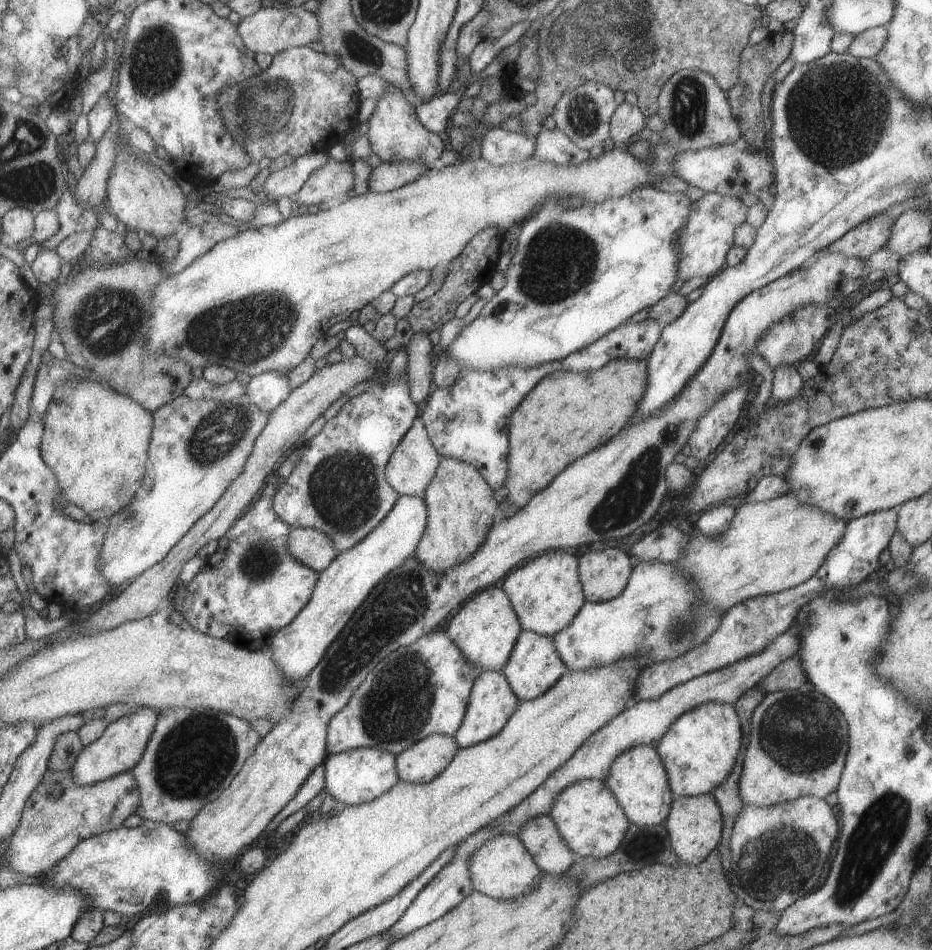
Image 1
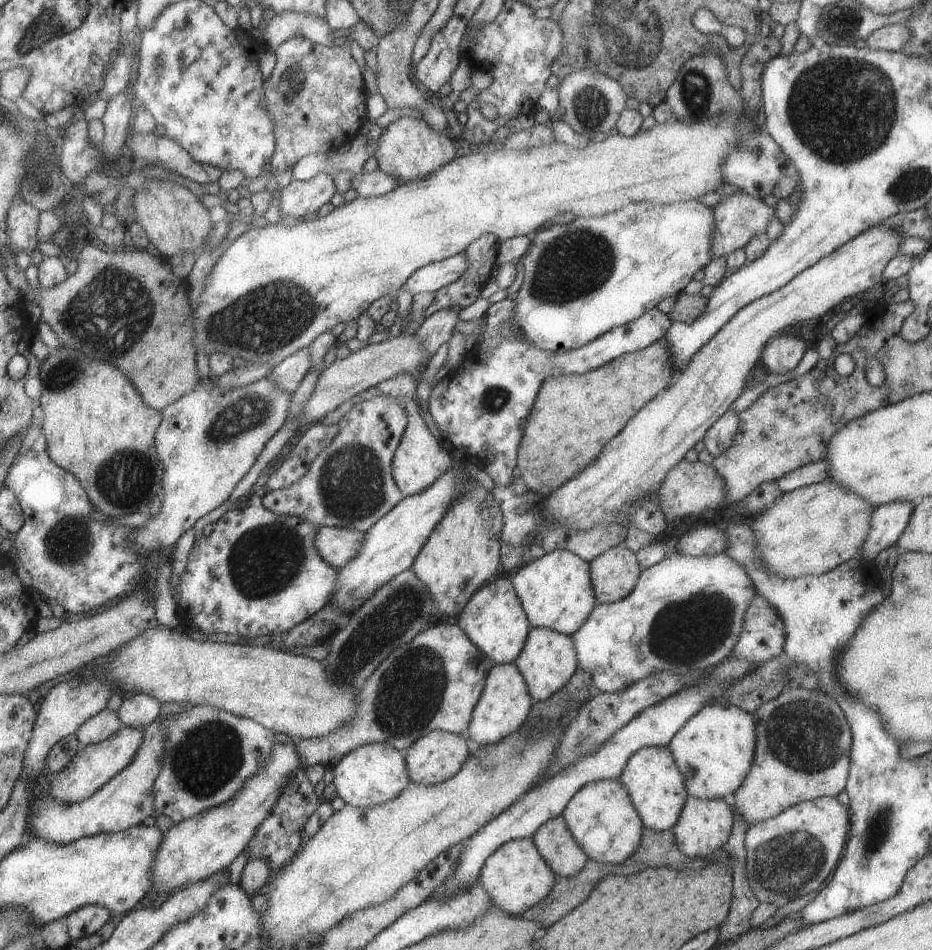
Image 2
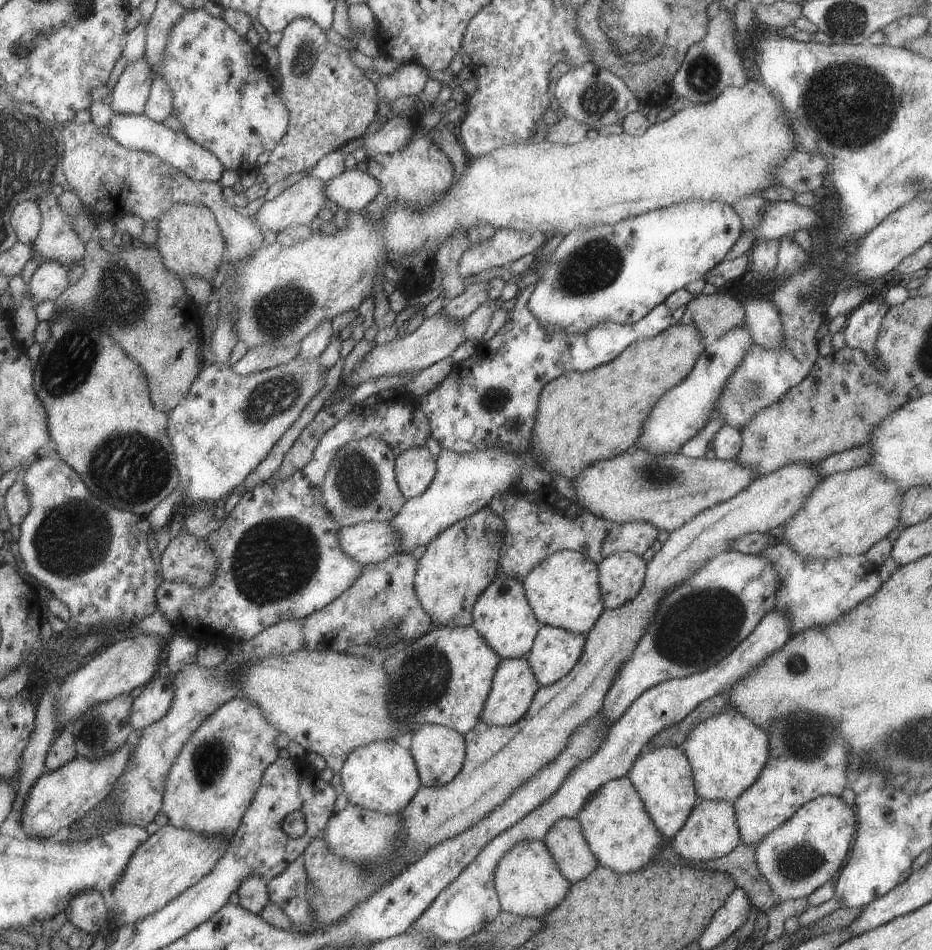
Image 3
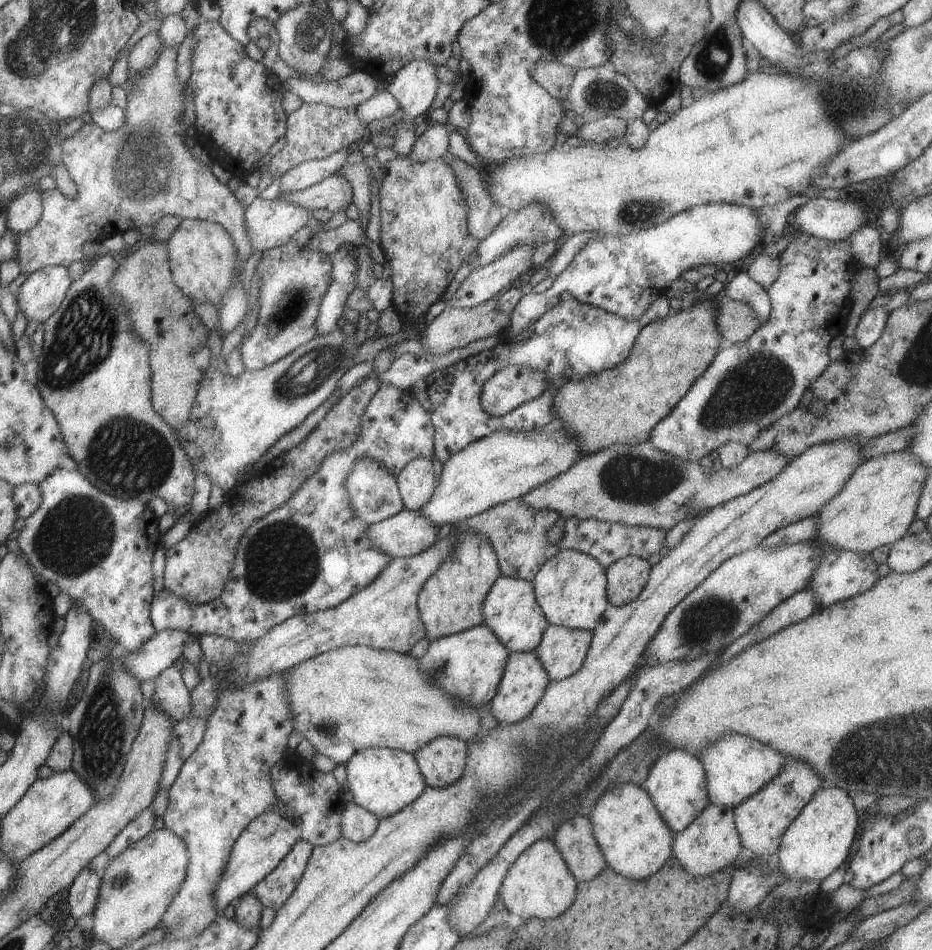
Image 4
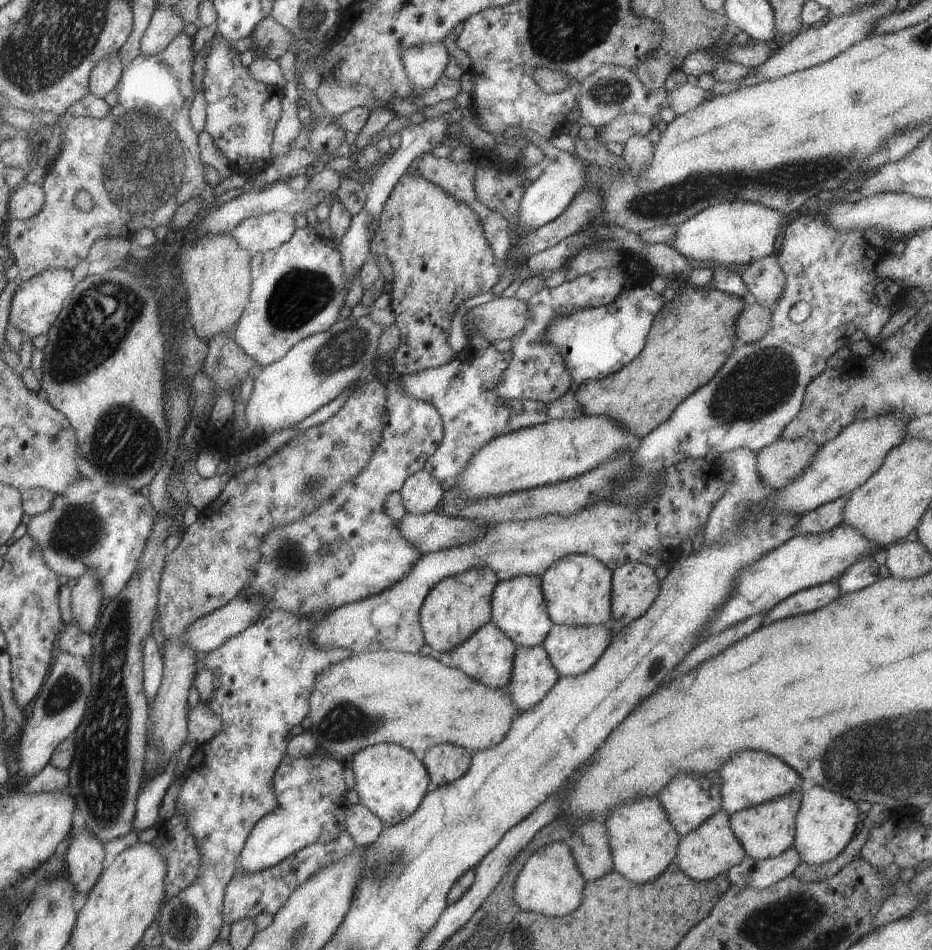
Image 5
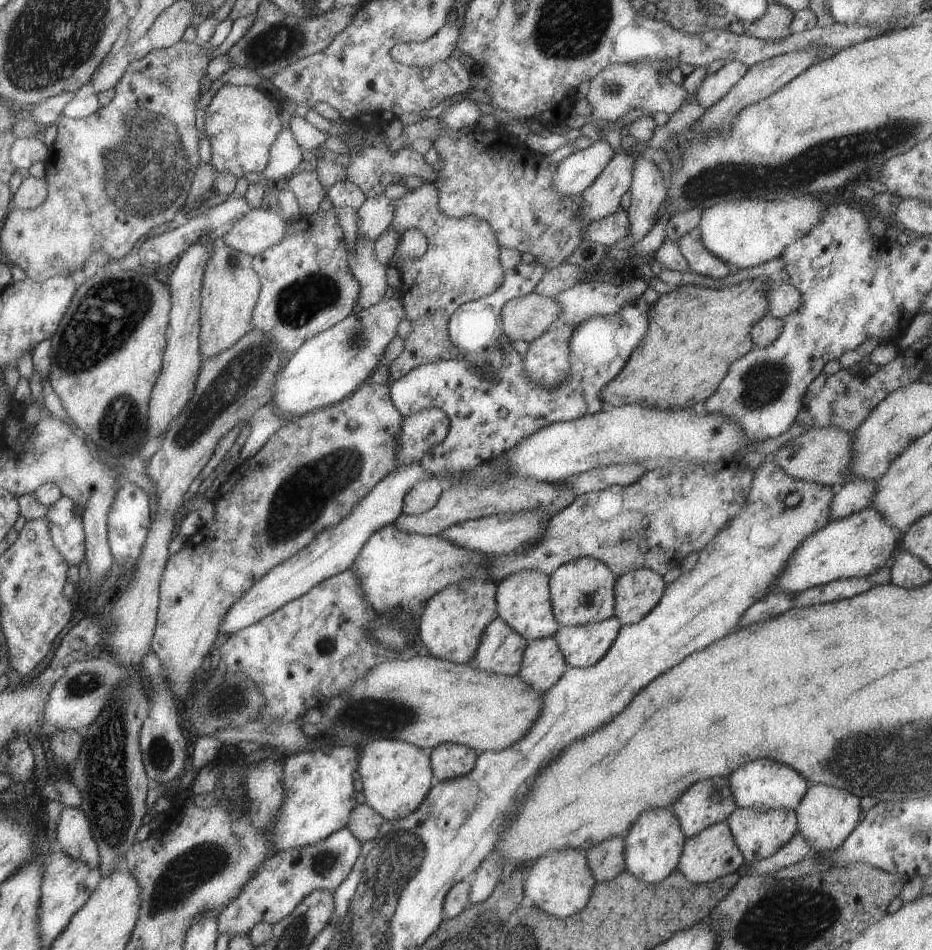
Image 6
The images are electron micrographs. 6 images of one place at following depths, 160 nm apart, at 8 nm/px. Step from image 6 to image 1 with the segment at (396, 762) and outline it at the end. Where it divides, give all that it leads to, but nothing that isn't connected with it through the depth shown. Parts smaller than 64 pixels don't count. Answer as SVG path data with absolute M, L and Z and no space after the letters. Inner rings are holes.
M373 747L347 749L327 755L323 766L326 792L346 805L360 805L372 801L399 781L395 755Z

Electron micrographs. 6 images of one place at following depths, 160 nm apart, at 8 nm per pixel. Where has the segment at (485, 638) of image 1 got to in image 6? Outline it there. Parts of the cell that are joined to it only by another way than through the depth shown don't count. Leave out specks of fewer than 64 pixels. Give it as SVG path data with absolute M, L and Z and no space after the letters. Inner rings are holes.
M522 570L521 572L508 574L495 584L498 617L513 630L516 630L527 642L553 637L559 627L552 613L548 580L549 577L542 572Z

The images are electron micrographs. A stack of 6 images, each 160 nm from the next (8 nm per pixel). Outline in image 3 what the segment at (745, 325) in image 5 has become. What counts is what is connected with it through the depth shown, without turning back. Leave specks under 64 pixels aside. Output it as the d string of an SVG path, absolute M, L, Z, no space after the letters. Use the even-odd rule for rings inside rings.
M719 289L710 295L698 294L683 309L687 309L691 321L705 336L719 338L728 330L744 324L744 308L733 296Z

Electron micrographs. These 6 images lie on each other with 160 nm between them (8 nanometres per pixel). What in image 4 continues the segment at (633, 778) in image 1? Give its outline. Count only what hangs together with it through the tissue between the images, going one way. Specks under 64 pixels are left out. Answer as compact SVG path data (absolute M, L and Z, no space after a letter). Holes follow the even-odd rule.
M679 749L659 754L650 766L643 788L673 834L681 832L686 826L689 826L689 823L693 822L693 819L701 814L709 803L706 774L701 761Z

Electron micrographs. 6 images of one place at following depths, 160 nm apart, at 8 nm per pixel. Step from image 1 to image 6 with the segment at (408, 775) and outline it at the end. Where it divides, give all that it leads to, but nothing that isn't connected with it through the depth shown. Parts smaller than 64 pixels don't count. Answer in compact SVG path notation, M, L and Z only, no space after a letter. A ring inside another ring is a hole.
M443 743L428 751L434 780L446 781L466 775L473 767L477 752L465 745Z

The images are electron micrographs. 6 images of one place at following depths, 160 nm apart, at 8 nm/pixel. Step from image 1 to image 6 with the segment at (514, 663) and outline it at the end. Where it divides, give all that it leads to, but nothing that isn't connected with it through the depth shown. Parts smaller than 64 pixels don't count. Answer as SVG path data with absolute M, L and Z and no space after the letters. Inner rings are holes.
M614 616L605 620L561 627L553 636L568 667L590 667L596 663L612 645L622 624Z

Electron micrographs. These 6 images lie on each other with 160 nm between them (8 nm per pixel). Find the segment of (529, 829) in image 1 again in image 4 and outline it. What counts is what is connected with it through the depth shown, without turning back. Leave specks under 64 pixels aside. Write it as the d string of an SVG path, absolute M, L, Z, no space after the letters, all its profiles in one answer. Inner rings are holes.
M577 815L563 821L551 838L576 881L595 878L606 867L587 817Z

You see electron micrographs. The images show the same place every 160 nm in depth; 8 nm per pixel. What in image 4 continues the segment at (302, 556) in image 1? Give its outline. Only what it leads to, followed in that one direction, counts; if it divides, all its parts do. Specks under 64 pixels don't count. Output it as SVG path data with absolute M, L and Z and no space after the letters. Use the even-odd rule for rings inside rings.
M403 509L366 528L370 545L393 557L410 557L437 540L438 526L417 511Z

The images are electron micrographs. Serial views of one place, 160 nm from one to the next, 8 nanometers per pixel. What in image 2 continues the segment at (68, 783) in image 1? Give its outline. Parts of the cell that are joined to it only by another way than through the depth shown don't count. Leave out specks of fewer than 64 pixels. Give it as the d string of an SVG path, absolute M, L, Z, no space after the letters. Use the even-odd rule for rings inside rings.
M159 718L151 724L140 727L143 740L132 762L115 774L104 786L95 790L81 802L62 804L49 796L49 784L53 782L53 774L45 774L38 782L36 792L29 800L29 816L27 828L33 838L41 838L51 844L69 844L79 838L101 833L115 833L141 823L143 818L154 817L153 782L157 772L161 770L161 756L165 744L165 732L161 730Z

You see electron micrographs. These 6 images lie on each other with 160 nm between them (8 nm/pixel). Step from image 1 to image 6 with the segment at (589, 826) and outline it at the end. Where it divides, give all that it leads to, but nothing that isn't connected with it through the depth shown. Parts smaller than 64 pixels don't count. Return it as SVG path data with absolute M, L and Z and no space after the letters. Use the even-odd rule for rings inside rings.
M669 809L643 811L623 834L624 868L639 881L650 885L660 883L677 869L685 839L677 817Z

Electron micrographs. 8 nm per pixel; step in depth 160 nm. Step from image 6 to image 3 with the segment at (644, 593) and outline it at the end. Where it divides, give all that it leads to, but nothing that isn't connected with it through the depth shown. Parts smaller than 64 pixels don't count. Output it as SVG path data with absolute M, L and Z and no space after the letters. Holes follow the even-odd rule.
M617 551L596 565L605 609L616 609L639 592L646 571L646 562L640 555Z

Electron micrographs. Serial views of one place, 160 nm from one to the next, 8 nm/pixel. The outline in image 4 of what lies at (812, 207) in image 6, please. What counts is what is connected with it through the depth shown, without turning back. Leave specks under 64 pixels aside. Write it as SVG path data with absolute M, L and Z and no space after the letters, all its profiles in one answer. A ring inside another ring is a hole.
M705 203L681 211L660 225L626 235L599 235L577 253L570 264L561 271L547 290L523 295L509 313L509 330L517 336L525 327L534 323L542 314L550 311L563 294L569 293L576 301L625 317L639 318L654 298L665 294L668 285L677 279L681 271L697 265L731 264L746 254L755 253L766 241L767 234L754 209L727 203ZM509 366L484 382L480 405L487 414L498 417L521 403L537 398L547 387L543 373L523 366Z

